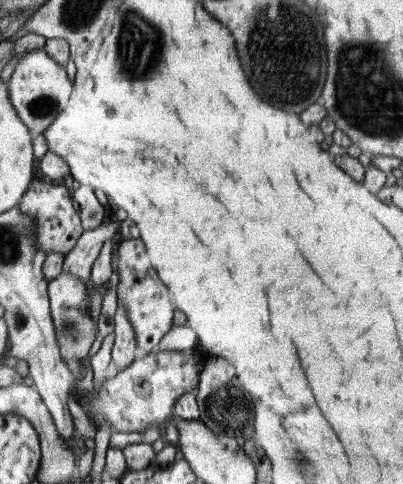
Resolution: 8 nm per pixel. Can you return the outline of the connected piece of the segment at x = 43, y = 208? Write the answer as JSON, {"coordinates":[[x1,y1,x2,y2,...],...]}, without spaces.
{"coordinates":[[34,179,31,186,22,195,18,207,20,207,22,213,34,217,34,221,36,221,36,232,34,234,36,235,36,242,38,242,38,247,46,254,56,252,66,256,66,253,78,243,78,238,84,234,80,214,72,205,68,188,61,182,49,181,44,183]]}

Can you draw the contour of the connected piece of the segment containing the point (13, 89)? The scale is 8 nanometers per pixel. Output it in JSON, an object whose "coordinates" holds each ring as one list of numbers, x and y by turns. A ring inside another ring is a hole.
{"coordinates":[[44,50,24,54,16,64,7,86,10,94,9,102,17,112,19,120,26,124,34,138,44,134,58,117,64,105,70,100,72,87,66,68,59,66]]}

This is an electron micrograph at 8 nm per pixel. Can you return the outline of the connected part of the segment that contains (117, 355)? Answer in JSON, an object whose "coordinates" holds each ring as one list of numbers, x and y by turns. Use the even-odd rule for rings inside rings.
{"coordinates":[[118,305,114,316,114,344,111,350,111,361,118,371,128,367,135,359,136,337,124,305]]}

